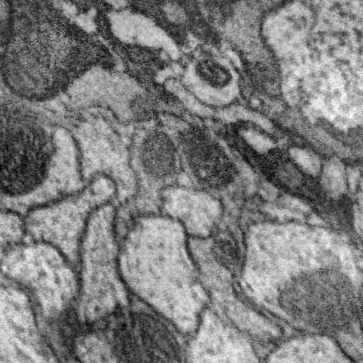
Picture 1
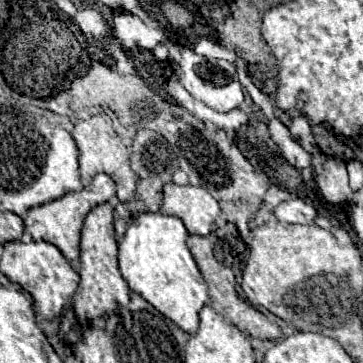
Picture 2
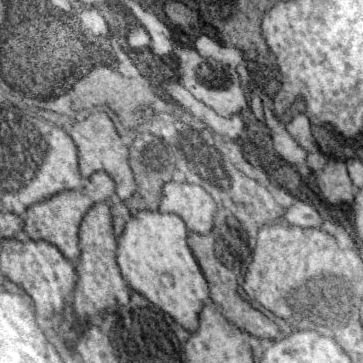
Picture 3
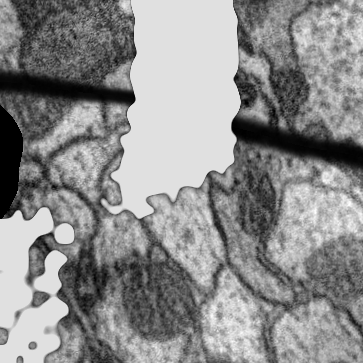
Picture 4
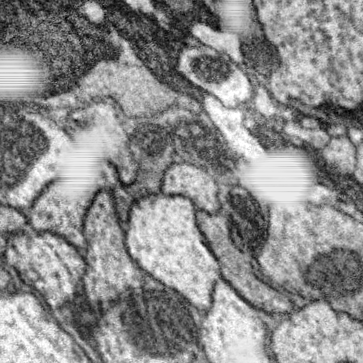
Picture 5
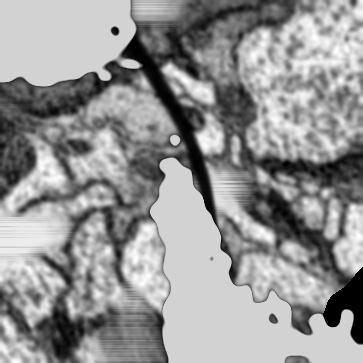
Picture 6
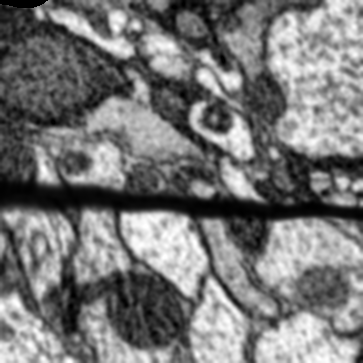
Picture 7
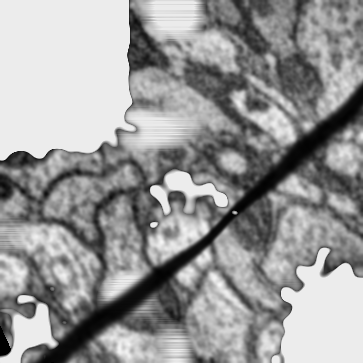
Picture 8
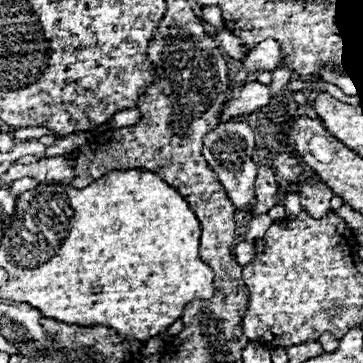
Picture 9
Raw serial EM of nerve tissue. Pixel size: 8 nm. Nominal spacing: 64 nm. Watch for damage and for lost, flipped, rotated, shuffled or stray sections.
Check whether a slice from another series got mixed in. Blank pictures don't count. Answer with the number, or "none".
9

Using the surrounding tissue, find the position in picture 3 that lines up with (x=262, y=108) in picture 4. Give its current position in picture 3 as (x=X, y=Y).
(x=240, y=96)

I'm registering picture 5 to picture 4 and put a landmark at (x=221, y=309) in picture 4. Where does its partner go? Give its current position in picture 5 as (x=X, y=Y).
(x=222, y=327)

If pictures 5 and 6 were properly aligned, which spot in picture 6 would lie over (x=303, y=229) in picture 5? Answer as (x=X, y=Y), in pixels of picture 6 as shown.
(x=267, y=279)

